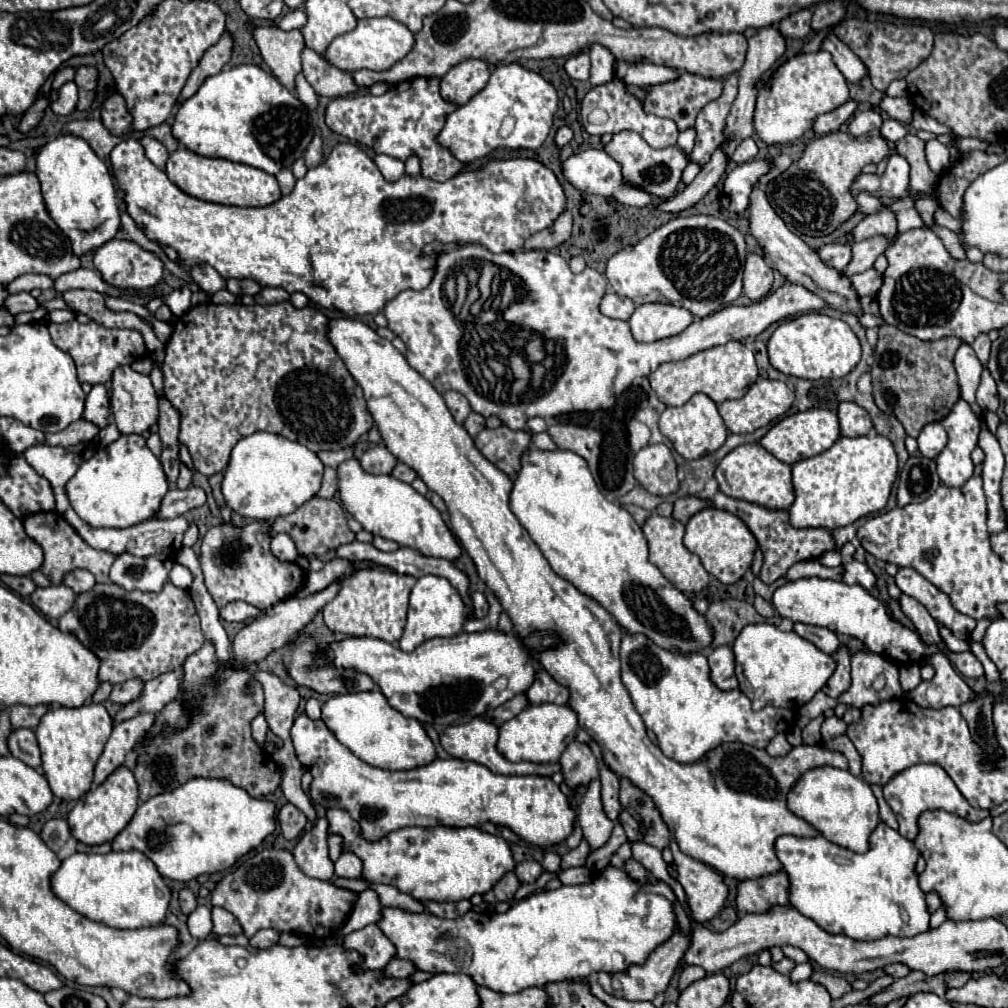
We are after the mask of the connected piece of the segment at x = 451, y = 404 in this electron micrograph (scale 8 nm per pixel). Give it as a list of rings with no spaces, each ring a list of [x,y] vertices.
[[[447,391],[443,395],[443,399],[445,399],[445,403],[447,403],[447,407],[449,407],[451,415],[453,415],[453,419],[461,425],[465,421],[465,417],[471,413],[471,407],[469,407],[467,399],[461,393],[457,393],[457,391]]]

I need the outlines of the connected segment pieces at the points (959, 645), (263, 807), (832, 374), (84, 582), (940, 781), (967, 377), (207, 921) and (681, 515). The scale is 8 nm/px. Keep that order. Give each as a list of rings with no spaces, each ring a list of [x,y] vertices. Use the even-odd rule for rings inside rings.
[[[939,625],[939,629],[941,629],[941,637],[943,637],[943,641],[947,643],[947,647],[949,647],[951,651],[971,651],[971,647],[969,647],[967,641],[961,641],[961,639],[953,637],[951,631],[945,629],[943,625]]]
[[[189,779],[175,791],[151,797],[137,807],[129,825],[111,841],[113,851],[137,849],[145,853],[161,873],[161,877],[173,881],[191,881],[201,873],[217,873],[229,869],[241,855],[255,849],[277,825],[275,805],[265,799],[253,799],[241,787],[231,785],[225,779]]]
[[[803,313],[773,331],[767,341],[767,353],[771,365],[785,375],[801,379],[841,379],[859,363],[861,345],[845,321],[821,313]]]
[[[77,569],[77,571],[71,571],[65,575],[65,581],[63,581],[67,587],[71,587],[75,591],[75,595],[81,595],[89,589],[93,589],[95,585],[95,577],[89,573],[89,571],[83,571],[83,569]]]
[[[911,765],[909,769],[903,769],[897,773],[887,785],[883,785],[883,797],[887,805],[893,809],[897,821],[899,821],[899,833],[905,839],[915,839],[919,827],[917,827],[917,817],[919,813],[927,809],[945,809],[953,815],[959,815],[967,821],[981,821],[981,811],[973,809],[965,797],[959,793],[955,783],[949,779],[945,769],[939,765]]]
[[[963,343],[957,353],[955,353],[955,369],[959,375],[959,385],[961,385],[961,397],[973,407],[973,411],[981,417],[983,411],[979,409],[979,405],[975,403],[975,391],[979,387],[979,377],[983,371],[981,361],[977,359],[975,351],[971,349],[971,345]]]
[[[199,905],[187,919],[187,927],[189,927],[189,933],[197,939],[207,939],[211,935],[211,927],[213,927],[213,921],[211,921],[211,911],[203,905]]]
[[[681,497],[673,503],[673,519],[681,521],[681,523],[687,523],[697,511],[701,509],[707,509],[709,503],[705,499],[699,499],[699,497]]]

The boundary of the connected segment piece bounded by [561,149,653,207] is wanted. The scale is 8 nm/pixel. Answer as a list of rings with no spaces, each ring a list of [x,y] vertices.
[[[585,149],[579,153],[573,153],[569,159],[565,159],[561,163],[563,169],[563,177],[579,191],[583,193],[591,193],[591,195],[603,195],[603,197],[613,197],[619,203],[625,205],[633,205],[633,207],[647,207],[651,205],[653,197],[637,187],[631,187],[627,183],[623,183],[621,177],[621,167],[617,165],[617,161],[613,161],[603,149]]]

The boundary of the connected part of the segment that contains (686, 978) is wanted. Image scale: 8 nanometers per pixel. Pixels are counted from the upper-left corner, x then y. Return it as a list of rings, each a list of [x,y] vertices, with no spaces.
[[[697,965],[685,967],[683,973],[681,973],[681,977],[679,977],[679,989],[685,989],[689,983],[693,983],[693,981],[697,981],[701,977],[705,977],[705,969],[701,969]]]

